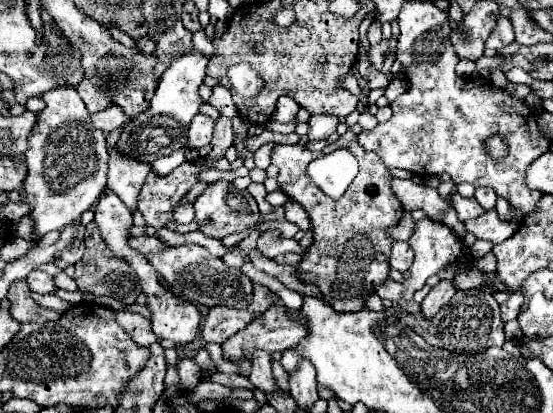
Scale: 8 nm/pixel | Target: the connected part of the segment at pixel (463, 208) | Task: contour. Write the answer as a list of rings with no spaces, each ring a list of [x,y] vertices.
[[[459,193],[451,199],[451,205],[457,209],[457,215],[459,215],[461,221],[475,219],[475,217],[479,217],[479,215],[485,213],[485,209],[475,199],[463,199]]]

